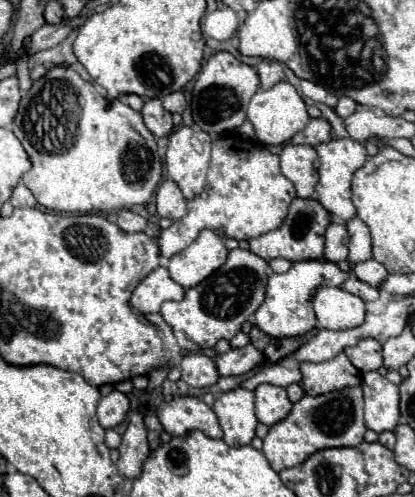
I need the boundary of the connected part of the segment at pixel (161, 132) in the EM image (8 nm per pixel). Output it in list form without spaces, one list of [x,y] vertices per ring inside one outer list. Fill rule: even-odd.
[[[150,99],[142,107],[142,117],[146,127],[156,137],[168,137],[172,133],[172,115],[164,111],[162,103],[158,99]]]

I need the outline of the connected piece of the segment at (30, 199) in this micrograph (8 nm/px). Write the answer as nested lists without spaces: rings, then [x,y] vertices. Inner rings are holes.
[[[18,183],[18,185],[16,185],[10,203],[12,203],[14,207],[36,207],[36,205],[38,205],[36,199],[34,199],[34,195],[30,193],[30,189],[24,187],[24,183]]]

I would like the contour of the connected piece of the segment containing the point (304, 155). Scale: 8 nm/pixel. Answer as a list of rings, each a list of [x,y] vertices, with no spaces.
[[[284,145],[280,153],[280,165],[282,173],[294,183],[298,197],[308,199],[314,193],[314,187],[318,183],[318,155],[316,149],[310,145]]]

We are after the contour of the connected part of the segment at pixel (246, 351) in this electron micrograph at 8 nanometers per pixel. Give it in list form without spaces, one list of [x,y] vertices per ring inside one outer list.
[[[248,343],[246,347],[240,347],[240,349],[230,349],[228,353],[222,353],[216,357],[216,367],[218,367],[220,375],[224,375],[224,377],[246,375],[252,369],[260,367],[262,363],[266,363],[266,355],[264,355],[264,351],[256,349],[252,343]]]

